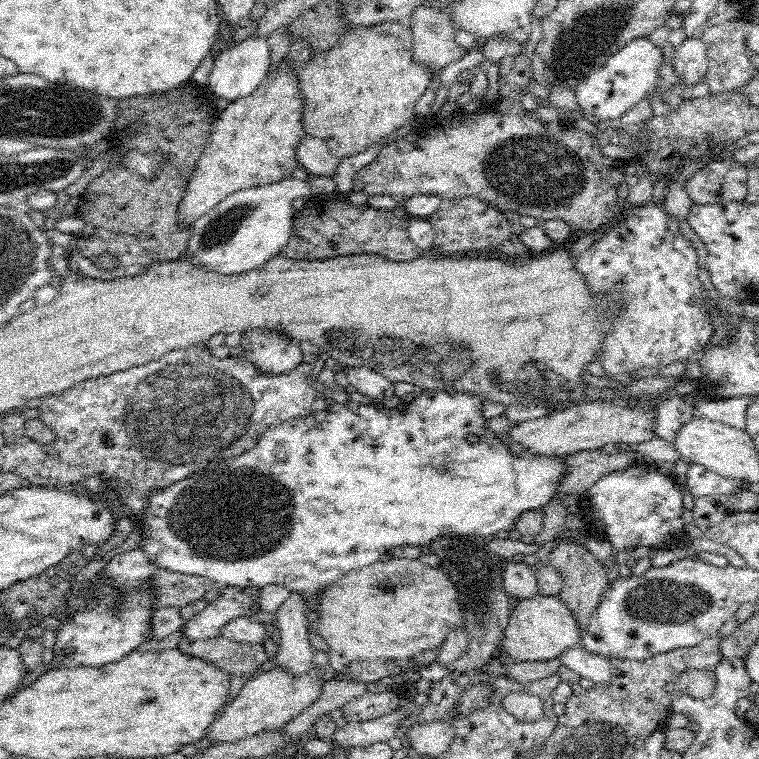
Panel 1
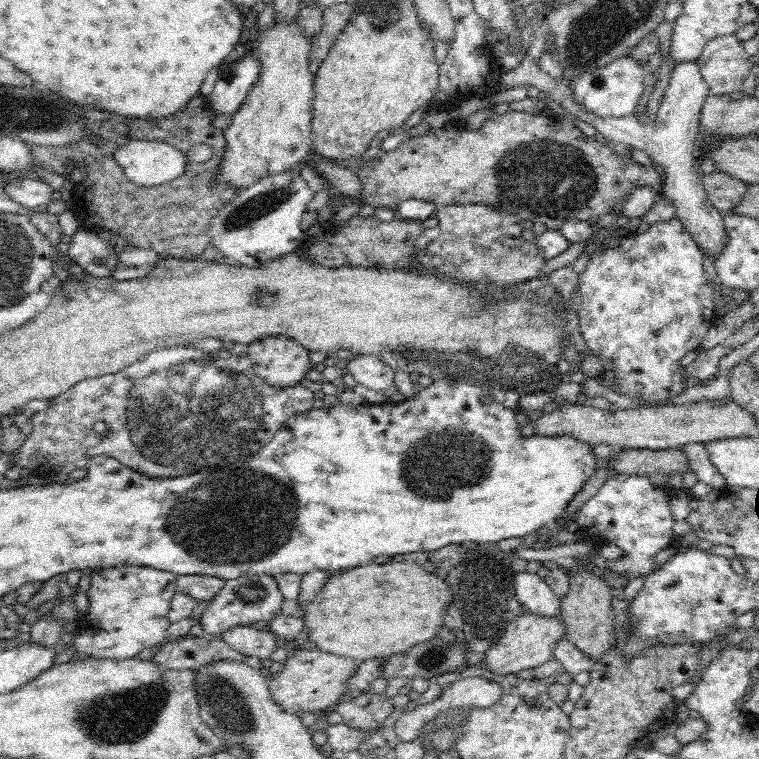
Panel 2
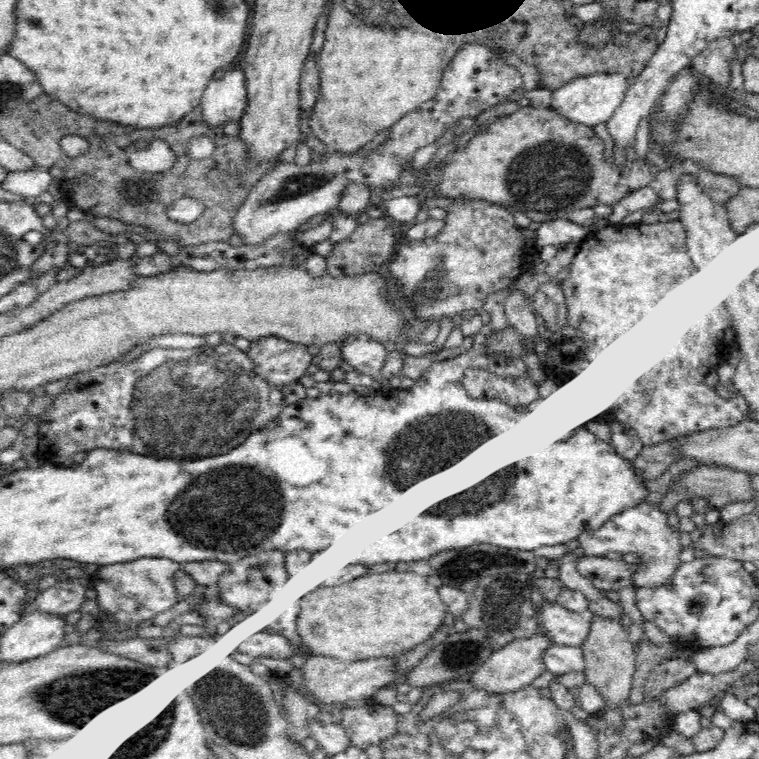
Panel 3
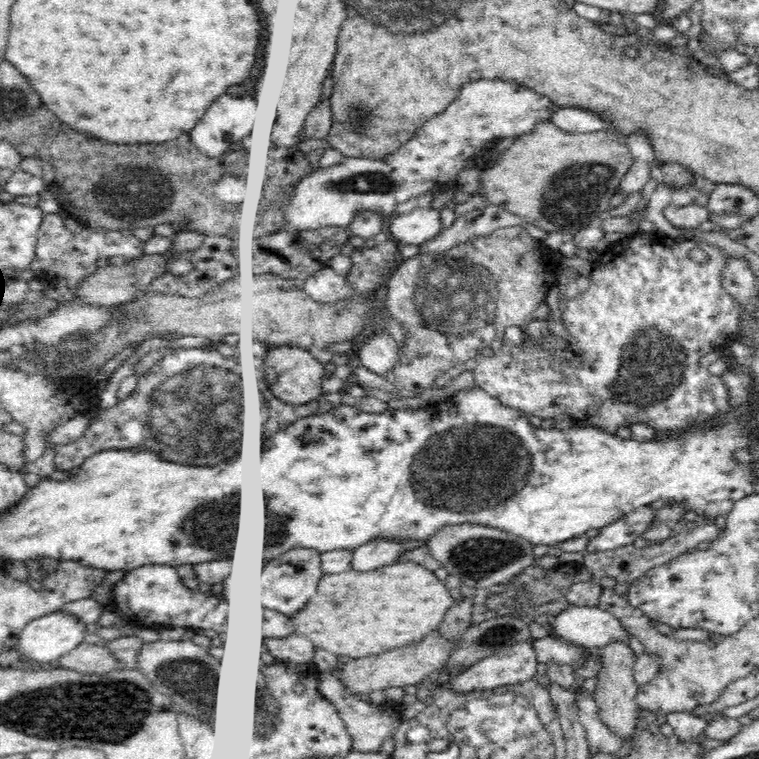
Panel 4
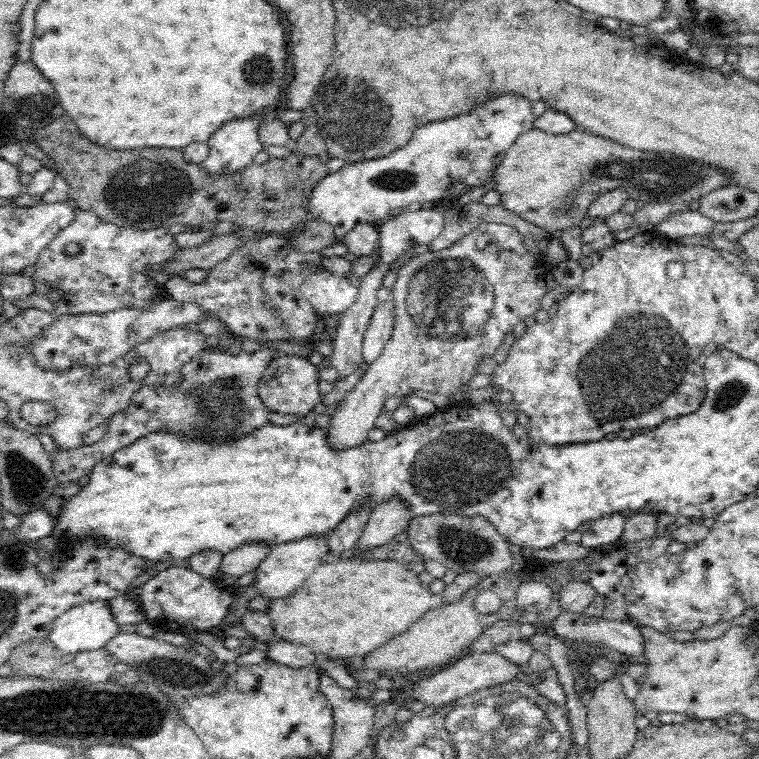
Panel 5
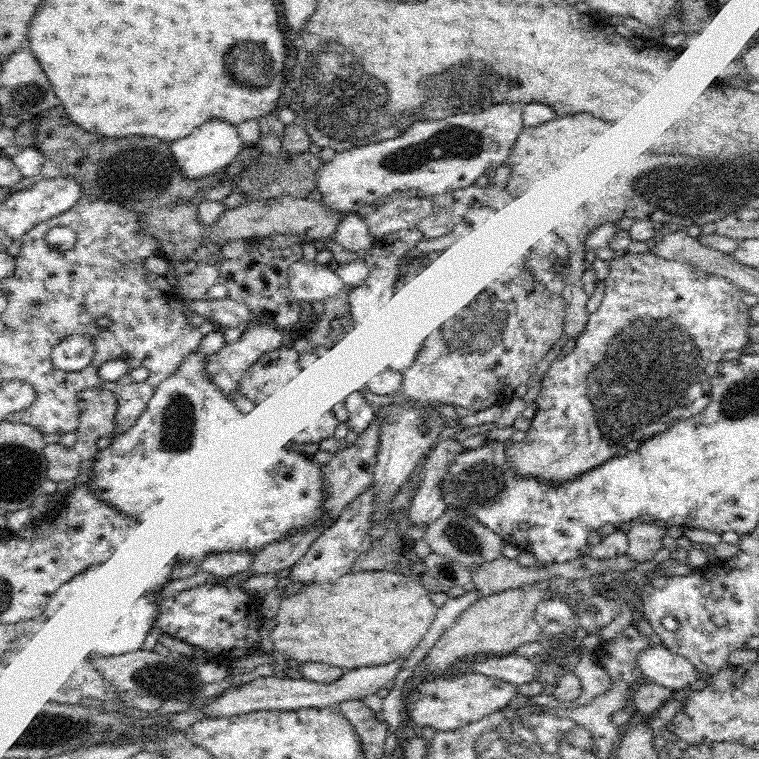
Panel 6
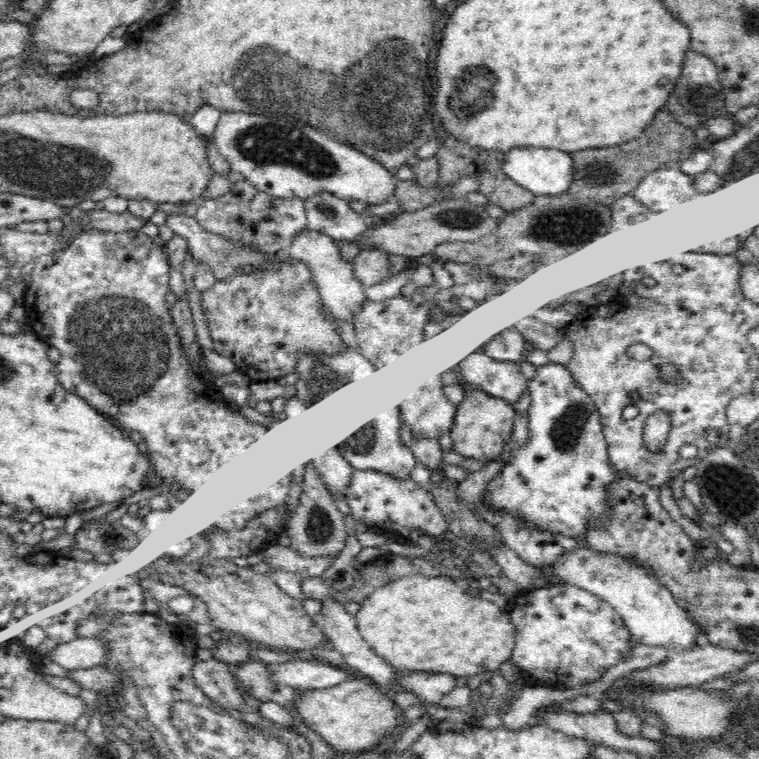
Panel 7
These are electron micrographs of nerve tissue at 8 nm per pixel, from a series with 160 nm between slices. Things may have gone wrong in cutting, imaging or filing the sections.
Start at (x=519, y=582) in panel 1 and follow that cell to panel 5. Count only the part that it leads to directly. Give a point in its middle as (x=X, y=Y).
(x=573, y=627)

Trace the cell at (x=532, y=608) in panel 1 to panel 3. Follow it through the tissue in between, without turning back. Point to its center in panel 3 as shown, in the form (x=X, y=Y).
(x=514, y=667)

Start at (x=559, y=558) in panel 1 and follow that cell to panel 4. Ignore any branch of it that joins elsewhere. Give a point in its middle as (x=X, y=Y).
(x=617, y=690)

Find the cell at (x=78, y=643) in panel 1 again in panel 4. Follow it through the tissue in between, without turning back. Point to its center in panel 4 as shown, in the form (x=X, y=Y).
(x=150, y=597)

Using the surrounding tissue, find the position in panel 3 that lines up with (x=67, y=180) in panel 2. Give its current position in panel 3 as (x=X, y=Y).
(x=63, y=175)

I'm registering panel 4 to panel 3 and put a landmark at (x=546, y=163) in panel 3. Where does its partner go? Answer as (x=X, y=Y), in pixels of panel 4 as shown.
(x=562, y=172)

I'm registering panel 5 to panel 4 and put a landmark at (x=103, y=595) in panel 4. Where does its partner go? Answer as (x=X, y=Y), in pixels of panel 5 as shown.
(x=117, y=596)

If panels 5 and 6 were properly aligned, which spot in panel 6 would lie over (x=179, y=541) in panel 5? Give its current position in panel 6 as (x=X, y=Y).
(x=193, y=556)

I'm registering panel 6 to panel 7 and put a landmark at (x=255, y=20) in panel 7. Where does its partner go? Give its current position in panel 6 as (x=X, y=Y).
(x=482, y=27)

